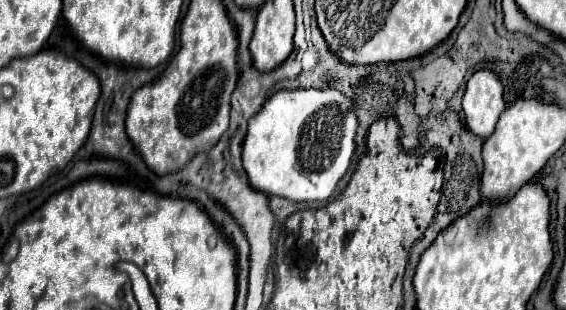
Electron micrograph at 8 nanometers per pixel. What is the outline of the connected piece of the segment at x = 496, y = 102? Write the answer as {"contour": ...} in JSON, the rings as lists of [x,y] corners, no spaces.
{"contour":[[[487,68],[477,70],[469,80],[463,96],[463,112],[467,128],[487,138],[493,134],[499,114],[505,110],[503,84],[499,76]]]}

